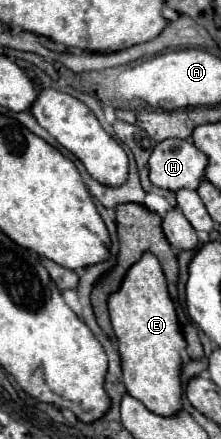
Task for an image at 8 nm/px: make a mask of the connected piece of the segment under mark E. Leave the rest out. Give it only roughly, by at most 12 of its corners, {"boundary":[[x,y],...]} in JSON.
{"boundary":[[149,252],[109,296],[127,392],[181,410],[187,346]]}

